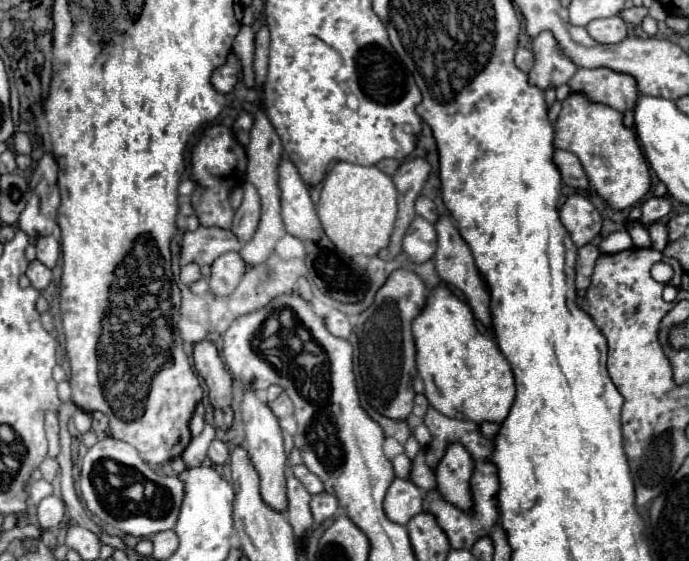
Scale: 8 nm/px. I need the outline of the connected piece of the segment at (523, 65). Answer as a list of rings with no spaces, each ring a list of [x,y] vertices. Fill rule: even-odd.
[[[518,49],[518,51],[516,51],[516,57],[514,57],[514,63],[516,63],[516,67],[518,67],[520,71],[528,73],[528,71],[532,69],[532,65],[534,65],[532,51],[530,51],[530,49]]]

